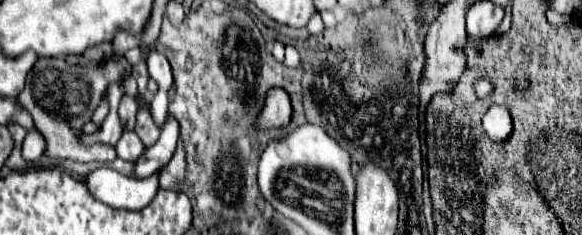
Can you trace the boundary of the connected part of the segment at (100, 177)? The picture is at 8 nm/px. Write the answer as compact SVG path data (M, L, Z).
M97 168L85 176L85 186L91 192L91 196L113 208L141 210L157 194L159 176L161 172L155 172L149 178L135 180L111 168Z

